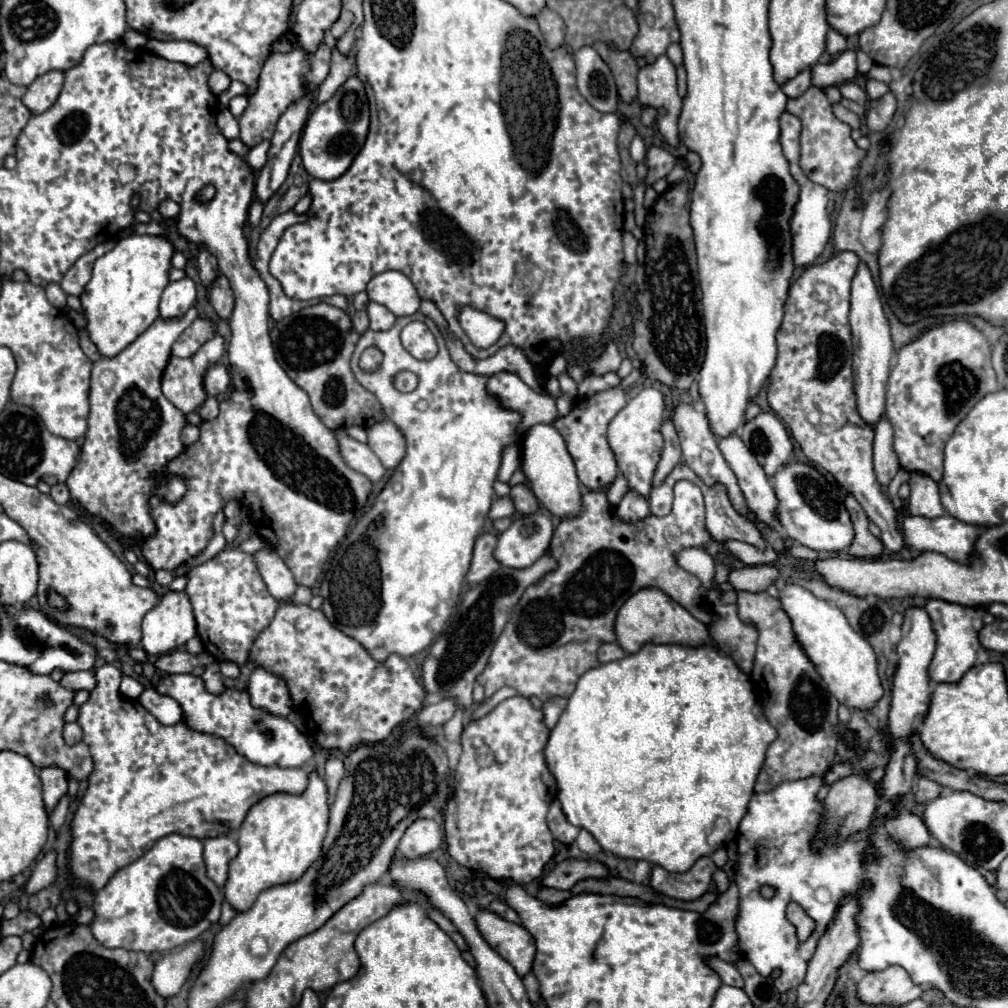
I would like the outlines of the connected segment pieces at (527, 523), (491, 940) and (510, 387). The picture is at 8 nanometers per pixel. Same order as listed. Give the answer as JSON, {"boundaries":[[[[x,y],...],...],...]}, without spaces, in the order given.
{"boundaries":[[[[548,514],[516,516],[512,526],[498,536],[496,560],[508,568],[528,568],[546,554],[552,540],[552,520]]],[[[480,910],[476,916],[478,930],[482,938],[514,966],[516,974],[524,978],[532,970],[536,946],[530,932],[514,922],[496,916],[490,910]]],[[[494,374],[488,382],[488,390],[498,396],[506,408],[524,416],[526,430],[534,424],[552,424],[558,418],[554,398],[530,390],[516,374]]]]}

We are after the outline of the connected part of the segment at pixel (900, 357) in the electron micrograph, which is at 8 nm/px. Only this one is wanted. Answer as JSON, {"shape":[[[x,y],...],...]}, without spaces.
{"shape":[[[954,318],[954,320],[946,320],[946,322],[940,322],[940,324],[934,324],[934,326],[926,328],[926,332],[920,334],[916,340],[912,340],[910,344],[904,344],[904,348],[900,348],[898,354],[896,354],[896,364],[894,364],[892,372],[890,372],[888,392],[886,392],[886,418],[888,418],[888,420],[892,422],[892,426],[894,426],[894,450],[896,450],[898,458],[900,458],[900,464],[902,464],[906,470],[910,470],[910,472],[924,472],[924,474],[932,476],[936,482],[940,482],[940,480],[942,480],[944,446],[946,446],[948,438],[952,436],[956,424],[972,410],[972,406],[974,406],[982,396],[986,396],[986,394],[990,394],[990,392],[996,392],[998,388],[1000,388],[1000,386],[998,386],[998,382],[996,382],[996,374],[994,374],[992,362],[990,362],[990,344],[988,344],[986,336],[984,336],[976,326],[972,326],[968,320],[964,320],[964,318]]]}

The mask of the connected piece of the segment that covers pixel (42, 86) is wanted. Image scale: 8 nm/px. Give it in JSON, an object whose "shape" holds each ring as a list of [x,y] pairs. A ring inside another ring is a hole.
{"shape":[[[52,70],[52,72],[46,72],[44,76],[38,76],[28,86],[24,104],[32,110],[32,114],[46,112],[56,102],[56,96],[60,94],[62,84],[64,84],[64,72]]]}

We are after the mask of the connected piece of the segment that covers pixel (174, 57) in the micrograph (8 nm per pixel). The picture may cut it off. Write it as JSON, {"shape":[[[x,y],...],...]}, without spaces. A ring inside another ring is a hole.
{"shape":[[[149,39],[146,49],[154,54],[160,54],[162,58],[166,58],[170,62],[184,62],[188,66],[194,66],[206,58],[204,48],[200,48],[194,42],[186,42],[186,40],[159,41]]]}

